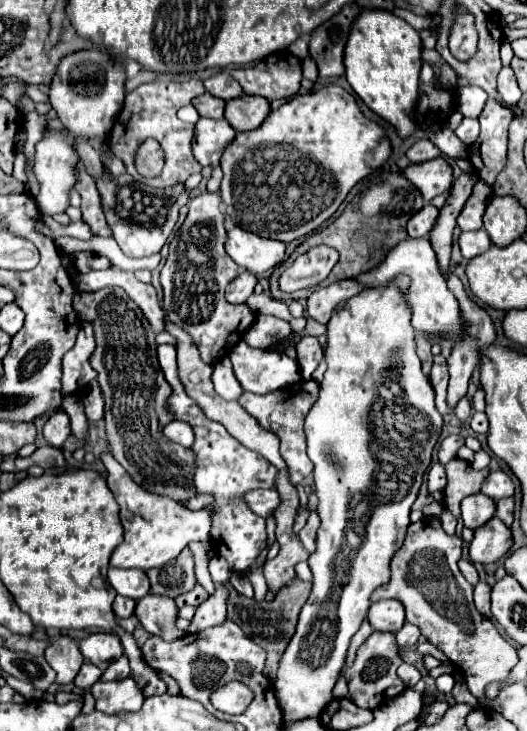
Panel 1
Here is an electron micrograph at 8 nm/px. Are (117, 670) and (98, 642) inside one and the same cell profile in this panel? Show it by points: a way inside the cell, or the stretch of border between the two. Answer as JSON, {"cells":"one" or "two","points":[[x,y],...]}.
{"cells":"two","points":[[102,670],[105,670],[109,666],[109,663],[112,663],[114,660],[120,659],[124,654]]}

